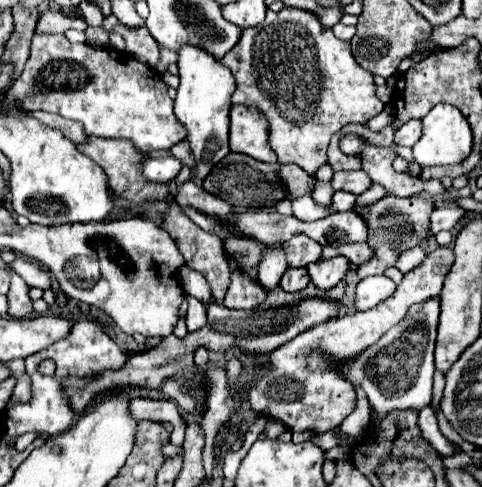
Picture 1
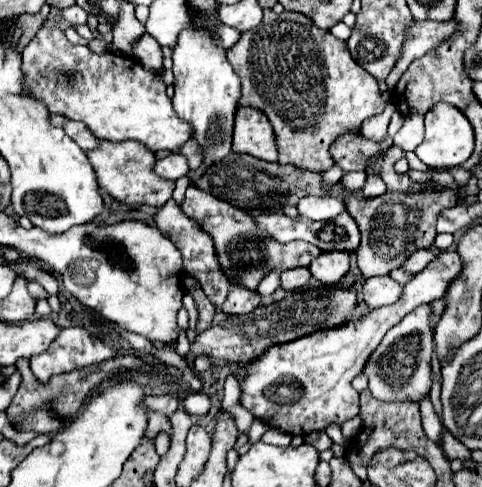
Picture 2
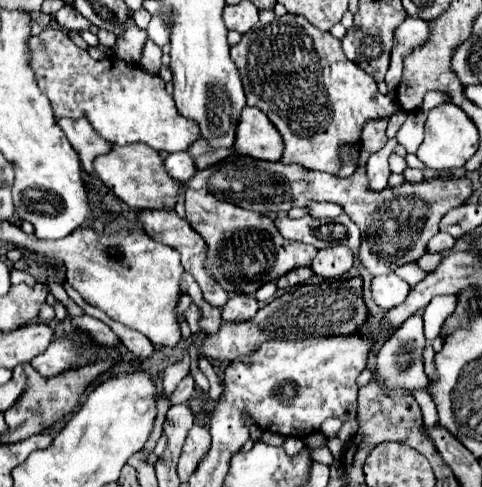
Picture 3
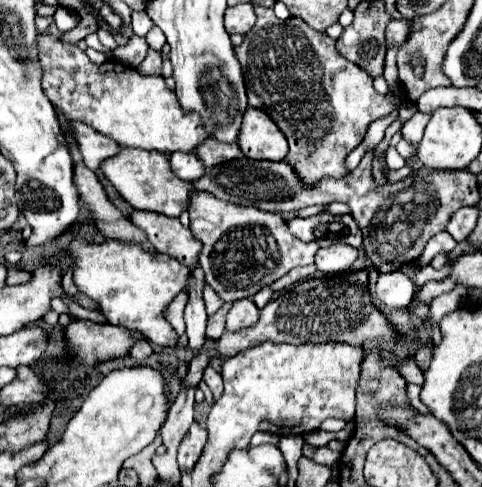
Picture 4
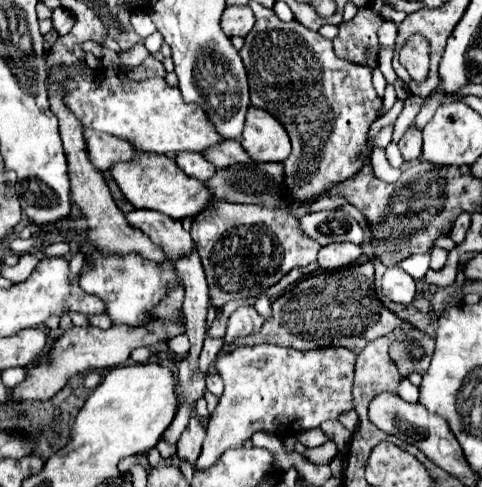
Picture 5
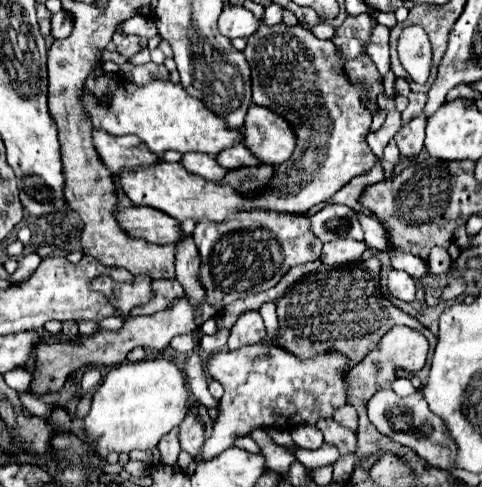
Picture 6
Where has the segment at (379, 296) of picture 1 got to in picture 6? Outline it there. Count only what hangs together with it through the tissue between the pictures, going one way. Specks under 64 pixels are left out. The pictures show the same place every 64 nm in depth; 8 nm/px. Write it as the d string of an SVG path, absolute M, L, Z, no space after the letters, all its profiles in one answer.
M392 268L390 274L388 274L388 292L398 300L412 302L414 292L416 292L416 282L406 272L400 272L400 270Z

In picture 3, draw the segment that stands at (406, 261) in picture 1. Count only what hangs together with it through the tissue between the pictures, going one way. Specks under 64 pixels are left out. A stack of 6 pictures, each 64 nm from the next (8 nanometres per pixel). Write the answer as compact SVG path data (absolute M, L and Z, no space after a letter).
M424 252L424 256L420 256L420 260L416 260L416 264L418 264L418 266L420 266L422 270L430 272L430 270L434 270L434 268L438 266L440 258L442 258L442 254L440 254L440 252L436 252L436 254L430 254L430 252Z

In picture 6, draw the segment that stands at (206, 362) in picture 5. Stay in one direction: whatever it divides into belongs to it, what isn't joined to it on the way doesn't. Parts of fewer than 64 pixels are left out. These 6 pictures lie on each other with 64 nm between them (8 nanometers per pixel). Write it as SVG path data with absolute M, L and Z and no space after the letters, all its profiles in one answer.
M220 330L214 336L204 334L200 346L204 352L220 352L226 346L226 340L228 340L228 330Z

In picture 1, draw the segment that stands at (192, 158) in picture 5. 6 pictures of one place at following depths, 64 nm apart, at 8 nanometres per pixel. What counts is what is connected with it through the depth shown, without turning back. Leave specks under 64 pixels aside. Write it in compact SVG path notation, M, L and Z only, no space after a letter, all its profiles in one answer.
M166 156L166 158L144 158L144 162L140 164L140 170L144 174L144 178L148 182L160 182L166 184L172 178L178 176L182 168L182 162L176 160L174 156Z

